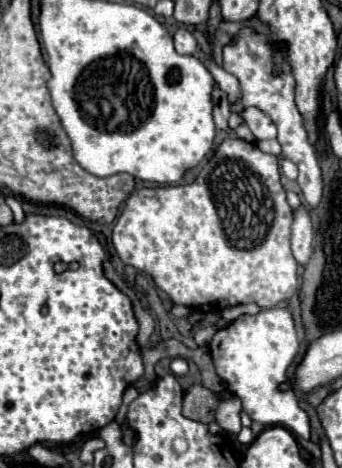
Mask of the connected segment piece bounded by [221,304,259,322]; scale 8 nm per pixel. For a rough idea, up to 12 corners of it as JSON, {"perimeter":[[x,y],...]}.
{"perimeter":[[256,304],[225,308],[221,316],[232,322],[244,314],[257,314]]}

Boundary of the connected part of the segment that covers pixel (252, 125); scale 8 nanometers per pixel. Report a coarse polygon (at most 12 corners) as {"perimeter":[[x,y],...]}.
{"perimeter":[[262,110],[240,112],[256,140],[276,138],[276,124]]}

